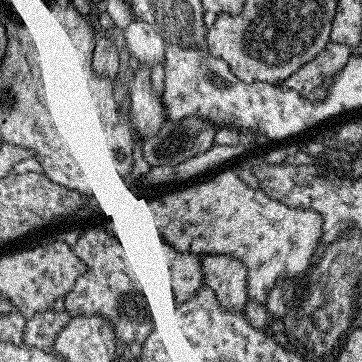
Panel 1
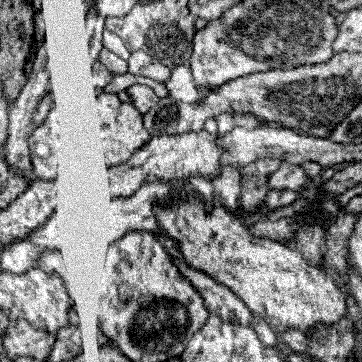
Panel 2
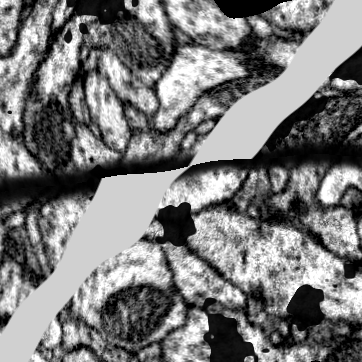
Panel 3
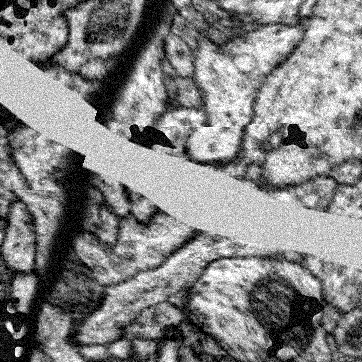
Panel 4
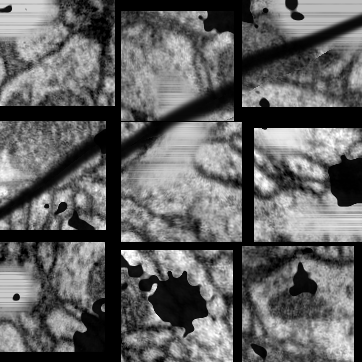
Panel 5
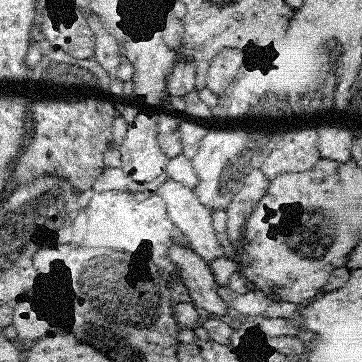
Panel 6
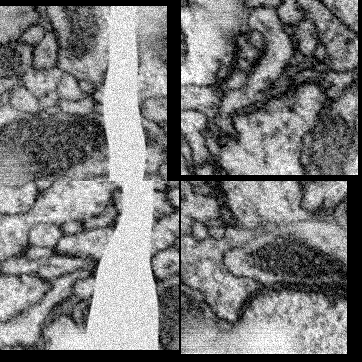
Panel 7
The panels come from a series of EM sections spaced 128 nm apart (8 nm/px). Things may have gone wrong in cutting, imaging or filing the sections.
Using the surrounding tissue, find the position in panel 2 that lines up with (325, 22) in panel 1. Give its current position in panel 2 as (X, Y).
(328, 32)

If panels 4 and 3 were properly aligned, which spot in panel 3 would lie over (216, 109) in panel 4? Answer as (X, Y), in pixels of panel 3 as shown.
(265, 193)

